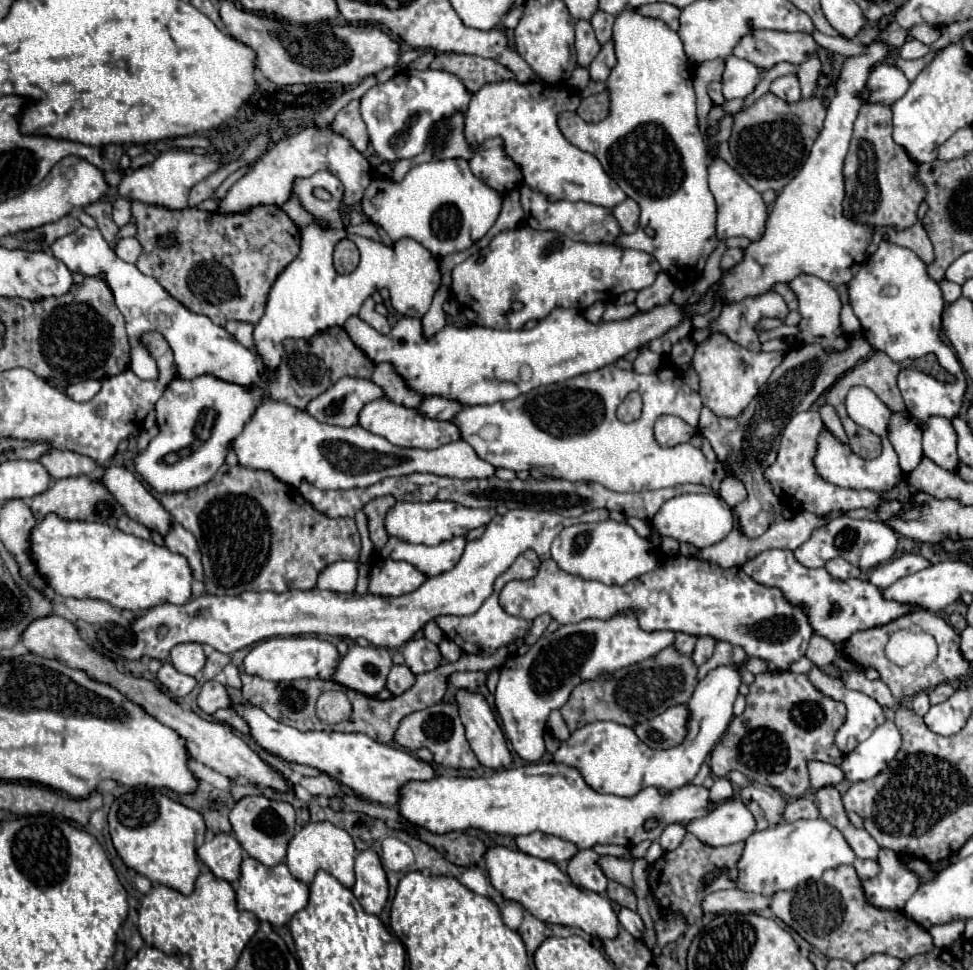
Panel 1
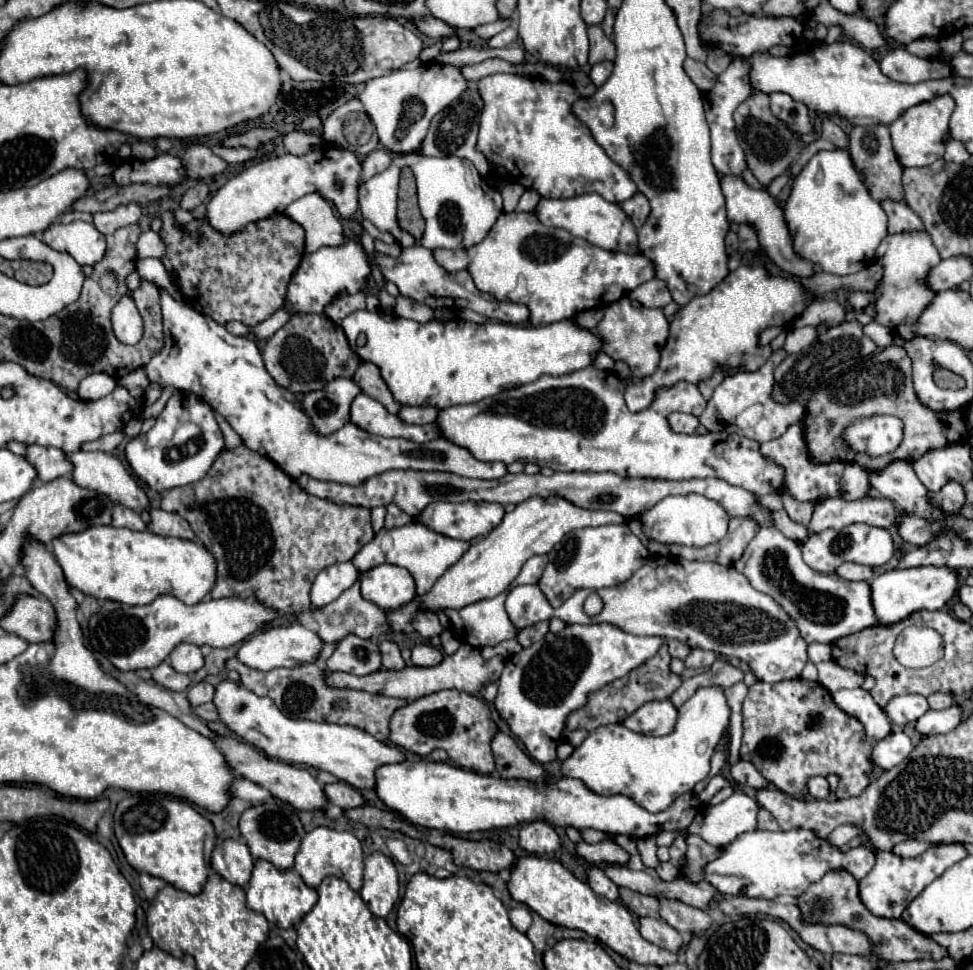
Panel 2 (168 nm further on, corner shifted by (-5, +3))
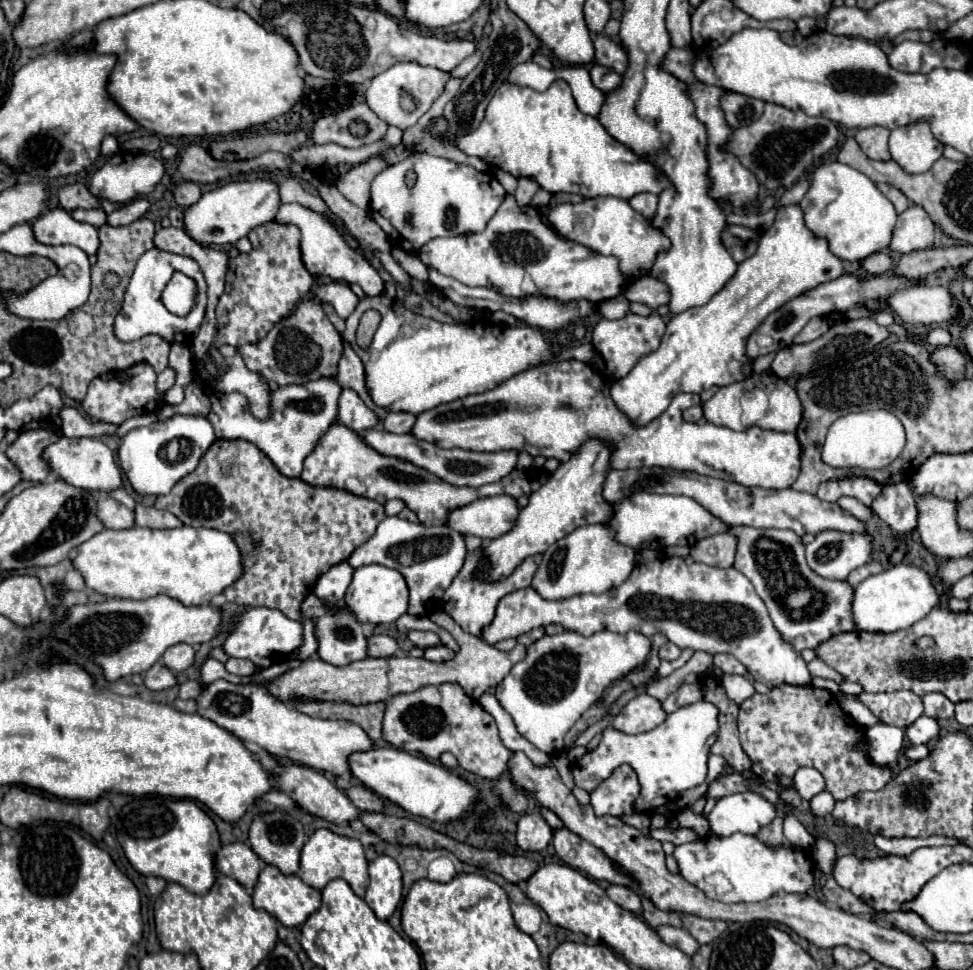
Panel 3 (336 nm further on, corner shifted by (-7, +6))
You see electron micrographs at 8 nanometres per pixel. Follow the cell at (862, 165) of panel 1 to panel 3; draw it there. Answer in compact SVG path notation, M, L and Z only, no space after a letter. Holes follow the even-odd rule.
M882 126L862 128L856 132L856 142L860 144L862 152L872 160L890 160L888 152L888 136L890 130Z

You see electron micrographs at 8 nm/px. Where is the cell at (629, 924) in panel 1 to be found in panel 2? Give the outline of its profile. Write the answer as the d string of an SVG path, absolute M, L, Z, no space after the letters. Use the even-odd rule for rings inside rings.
M640 917L638 919L638 931L646 941L650 941L658 947L664 947L668 951L674 951L674 953L678 953L682 943L684 943L682 935L662 919Z

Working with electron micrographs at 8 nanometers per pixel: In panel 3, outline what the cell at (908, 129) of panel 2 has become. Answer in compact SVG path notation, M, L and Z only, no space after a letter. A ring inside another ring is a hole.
M916 122L892 130L890 134L890 156L908 174L926 172L940 156L944 144L940 144L926 122Z

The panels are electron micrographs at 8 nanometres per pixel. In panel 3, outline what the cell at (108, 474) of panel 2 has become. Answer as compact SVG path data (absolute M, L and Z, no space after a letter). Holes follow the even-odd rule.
M62 436L60 440L56 440L54 444L48 444L48 448L44 448L44 460L58 478L62 478L66 484L72 484L76 488L112 490L112 488L122 486L122 478L120 478L116 462L114 462L114 454L98 438L66 438L66 436Z

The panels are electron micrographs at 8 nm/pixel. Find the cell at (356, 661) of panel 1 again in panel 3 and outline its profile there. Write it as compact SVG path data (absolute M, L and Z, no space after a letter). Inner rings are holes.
M308 594L304 604L300 606L304 612L304 618L310 618L314 622L314 634L318 640L318 656L320 660L334 664L334 666L346 666L356 660L366 658L366 636L362 632L362 624L340 606L324 604L316 594Z

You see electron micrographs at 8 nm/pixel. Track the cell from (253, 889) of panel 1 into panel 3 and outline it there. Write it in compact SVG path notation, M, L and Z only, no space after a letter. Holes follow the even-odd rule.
M264 866L260 872L258 884L254 888L254 906L266 910L270 916L280 920L288 928L298 928L304 924L304 920L314 914L320 908L320 890L304 884L298 876L286 876L276 866Z

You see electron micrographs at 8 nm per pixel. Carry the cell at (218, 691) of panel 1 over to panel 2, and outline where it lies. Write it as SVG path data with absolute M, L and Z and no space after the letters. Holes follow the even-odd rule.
M208 681L196 683L190 691L188 691L188 701L196 707L202 703L210 703L214 699L214 685L210 685Z

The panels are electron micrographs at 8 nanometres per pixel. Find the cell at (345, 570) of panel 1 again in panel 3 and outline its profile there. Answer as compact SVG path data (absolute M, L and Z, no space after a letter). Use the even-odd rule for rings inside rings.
M340 562L336 566L332 566L324 576L320 576L320 580L316 582L316 588L314 588L314 594L328 602L328 604L338 604L342 602L350 582L352 582L352 574L354 574L354 568L350 568L348 562Z

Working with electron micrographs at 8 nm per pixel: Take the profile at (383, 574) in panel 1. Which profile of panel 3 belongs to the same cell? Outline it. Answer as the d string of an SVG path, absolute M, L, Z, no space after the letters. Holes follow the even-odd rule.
M380 564L360 566L354 570L352 584L344 594L344 604L350 608L350 612L360 624L390 624L396 622L408 610L408 586L402 574L394 568L386 568Z

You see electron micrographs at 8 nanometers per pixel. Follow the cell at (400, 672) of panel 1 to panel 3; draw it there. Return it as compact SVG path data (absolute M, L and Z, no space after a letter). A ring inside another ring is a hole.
M374 634L368 638L368 656L372 658L388 658L398 654L398 644L394 638L390 636L382 636L382 634Z

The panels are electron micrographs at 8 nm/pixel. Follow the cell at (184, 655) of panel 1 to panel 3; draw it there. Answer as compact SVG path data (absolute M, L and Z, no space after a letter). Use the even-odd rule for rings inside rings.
M174 644L164 652L162 660L172 672L182 672L194 662L194 648L190 644Z

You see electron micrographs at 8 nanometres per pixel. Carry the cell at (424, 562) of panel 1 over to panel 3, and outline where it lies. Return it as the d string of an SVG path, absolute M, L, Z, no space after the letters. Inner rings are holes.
M388 516L378 524L376 534L366 544L356 548L356 552L348 558L348 564L352 568L360 568L366 564L382 564L398 570L410 590L408 614L426 616L440 610L440 596L446 592L448 584L452 584L456 572L460 572L464 558L464 536L452 530L450 526L422 526L402 520L398 516Z

